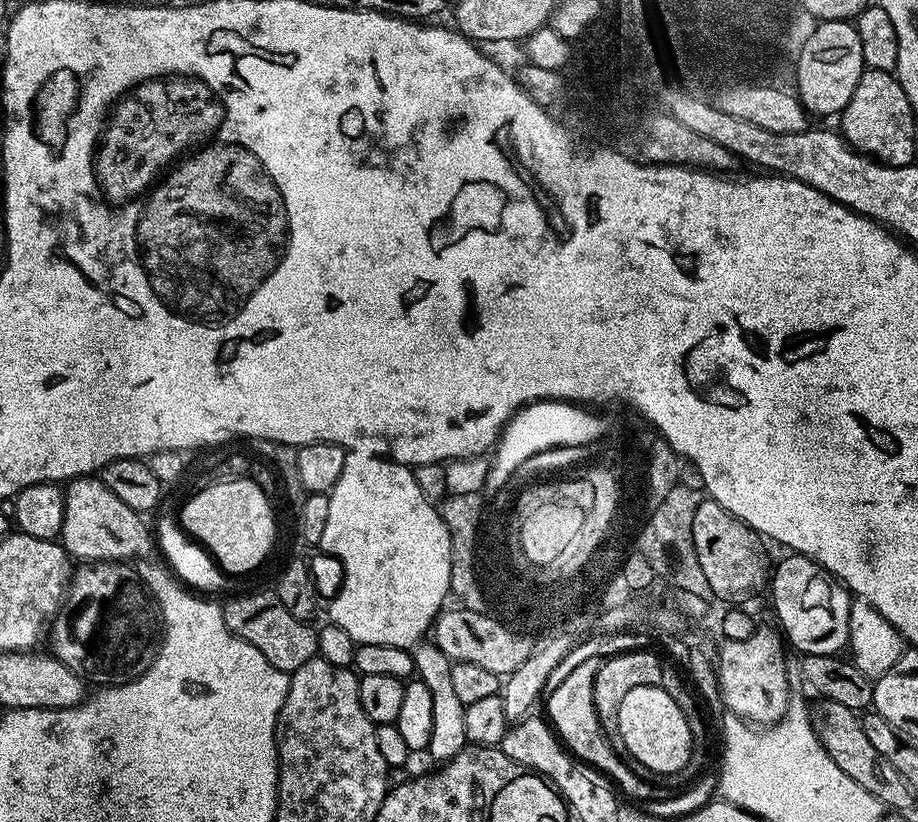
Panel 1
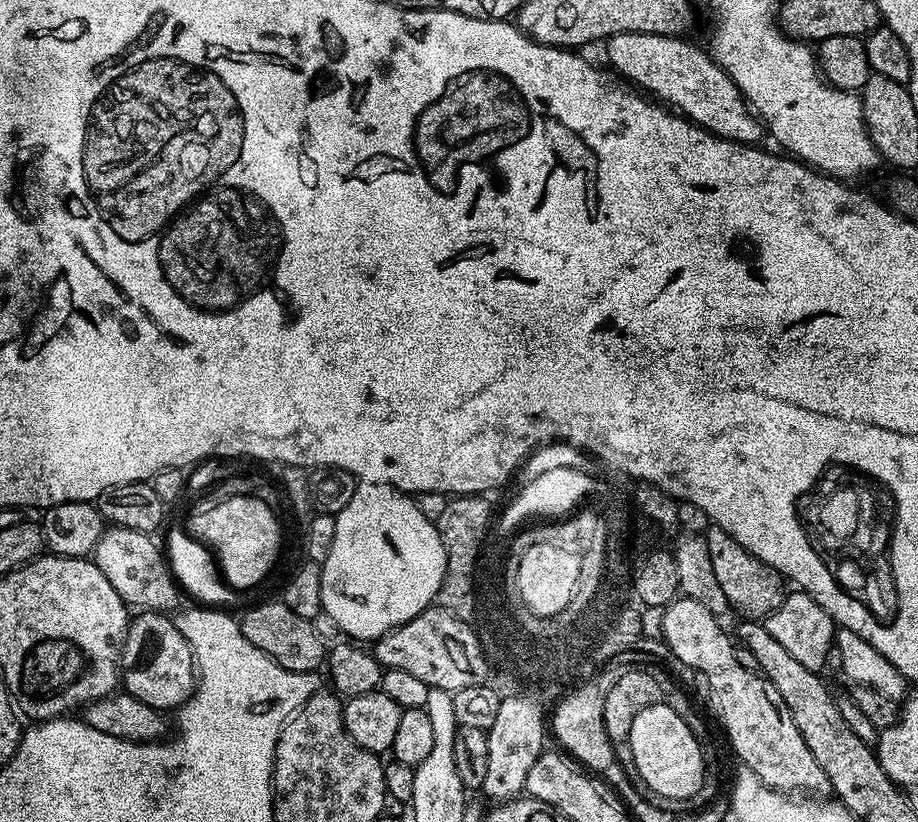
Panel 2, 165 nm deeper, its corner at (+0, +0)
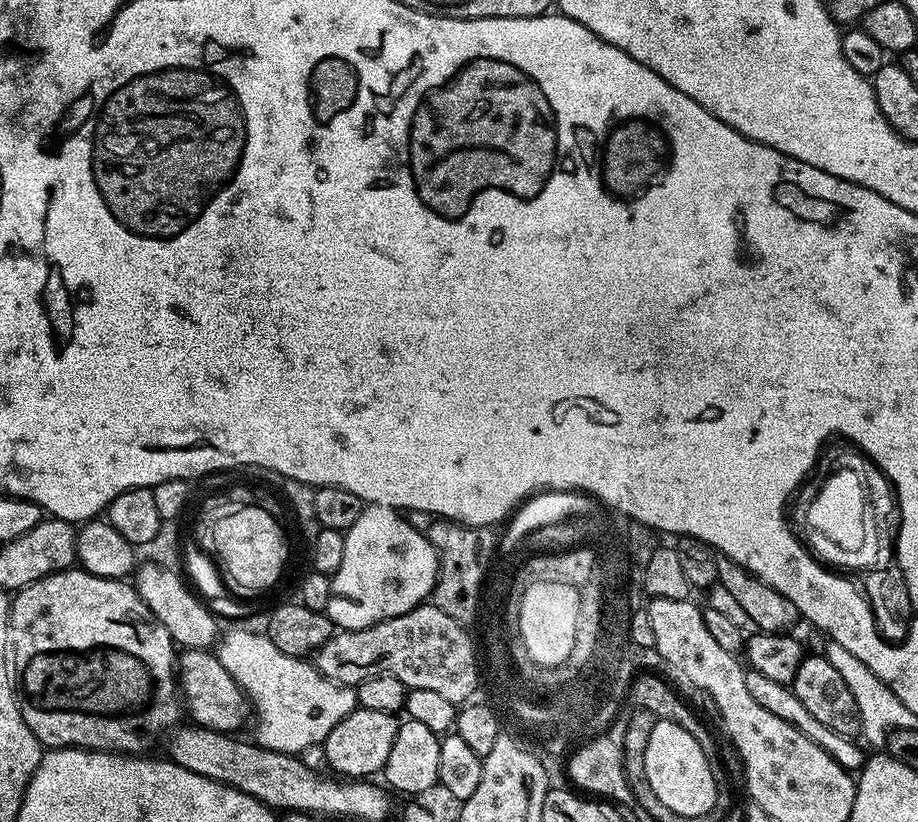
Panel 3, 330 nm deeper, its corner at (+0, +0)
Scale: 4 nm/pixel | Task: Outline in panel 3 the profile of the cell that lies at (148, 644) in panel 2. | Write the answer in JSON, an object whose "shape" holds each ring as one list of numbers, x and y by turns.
{"shape":[[190,648,178,656,178,691,183,707,192,715,193,725,227,732,239,733,240,727,250,720,250,701,234,682,230,670,222,666,215,651,207,648]]}

